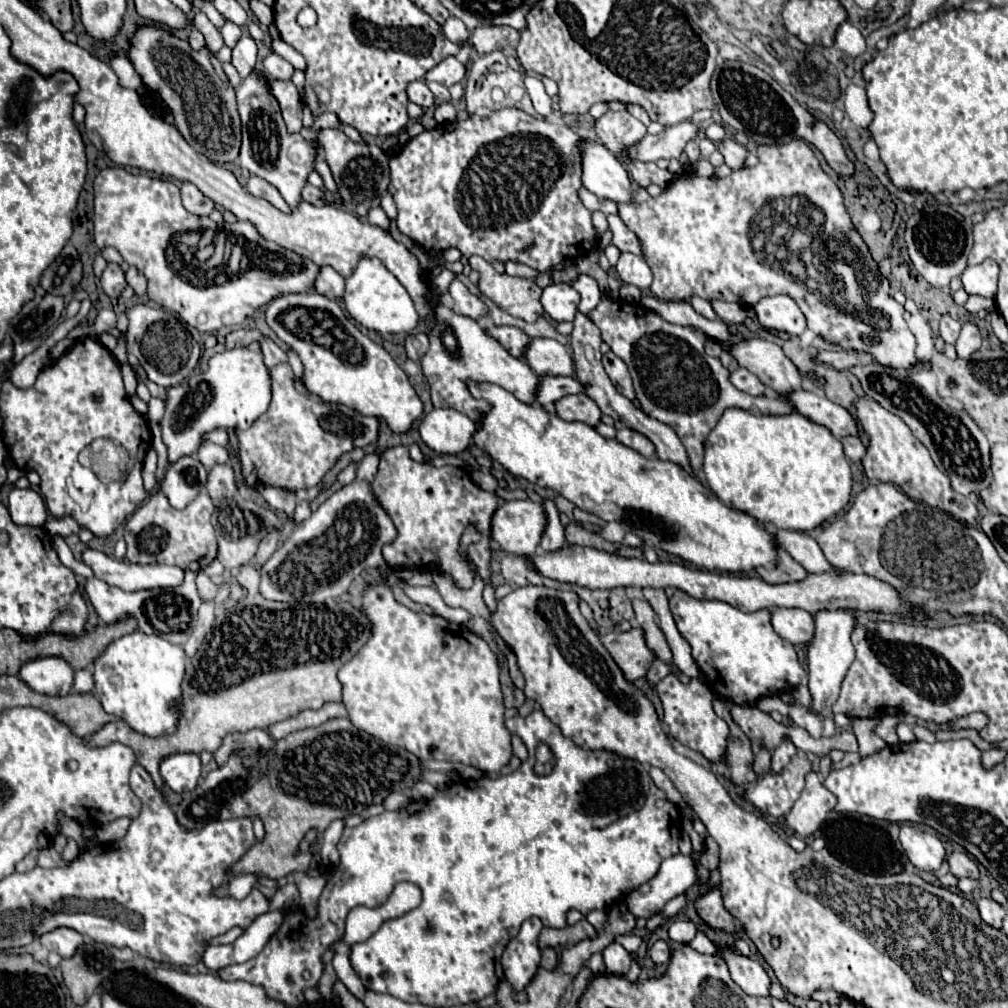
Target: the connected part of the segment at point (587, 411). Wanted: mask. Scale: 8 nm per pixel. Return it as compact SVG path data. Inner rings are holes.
M586 394L564 396L562 400L558 400L556 410L558 410L558 416L562 416L562 420L578 420L590 426L598 426L602 416L600 408Z

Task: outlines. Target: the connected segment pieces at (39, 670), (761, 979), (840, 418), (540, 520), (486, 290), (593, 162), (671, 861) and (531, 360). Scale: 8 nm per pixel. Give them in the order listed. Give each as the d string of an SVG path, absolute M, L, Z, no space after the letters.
M38 658L20 668L20 678L34 692L46 696L66 696L72 690L74 670L62 658Z
M714 942L716 954L726 962L732 980L750 996L768 996L770 978L760 962L750 960L734 950L730 950L724 942Z
M800 390L800 392L790 394L786 398L798 408L798 412L802 416L808 416L812 422L826 426L836 438L860 436L860 428L858 428L856 418L840 404L828 400L824 394Z
M532 500L504 502L492 518L492 538L516 556L532 556L544 530L544 506Z
M480 256L468 258L472 270L480 274L478 290L482 296L490 298L496 306L506 310L510 316L522 318L526 322L536 322L544 312L540 304L542 288L534 280L512 278L508 274L498 274L490 262Z
M586 134L582 144L582 182L592 194L616 204L632 202L632 184L622 162L600 142L596 134Z
M676 854L662 862L658 874L652 880L636 888L626 898L626 906L636 918L648 918L656 910L662 910L668 900L684 894L696 882L696 858L692 858L690 854Z
M532 338L524 350L524 360L538 376L572 376L570 352L556 340Z

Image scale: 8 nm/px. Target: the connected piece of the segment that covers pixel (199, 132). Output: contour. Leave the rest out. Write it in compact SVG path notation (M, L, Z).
M142 28L138 30L136 38L132 40L132 48L130 48L130 60L136 68L136 72L142 76L144 84L158 92L162 96L162 100L168 104L168 108L172 110L174 116L174 124L178 128L178 132L184 136L184 140L200 154L204 154L206 158L210 158L212 162L232 162L238 156L240 150L240 116L236 110L236 96L234 96L234 88L230 86L222 64L216 60L214 56L214 64L212 64L212 54L202 48L202 50L192 50L190 44L186 40L176 38L174 34L160 30L160 28Z

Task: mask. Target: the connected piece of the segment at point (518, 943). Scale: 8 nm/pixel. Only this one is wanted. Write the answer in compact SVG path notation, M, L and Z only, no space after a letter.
M532 916L522 922L520 932L504 948L502 954L504 978L512 986L514 994L526 988L526 984L534 978L540 966L540 948L538 948L540 930L542 930L542 922Z

